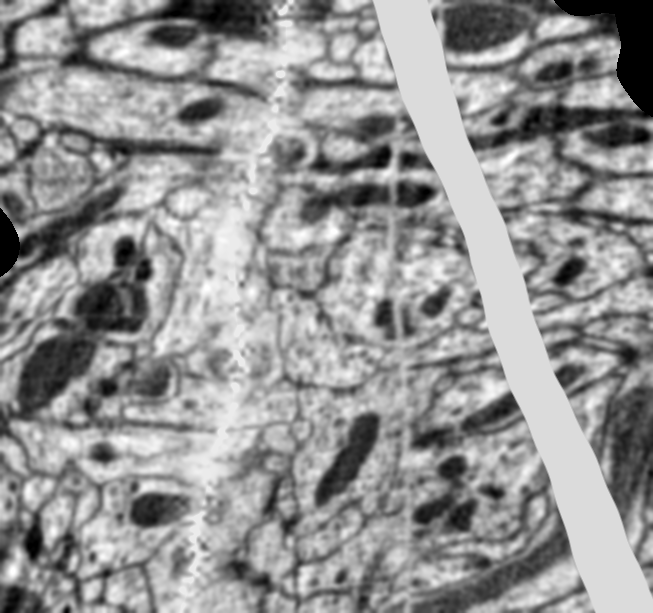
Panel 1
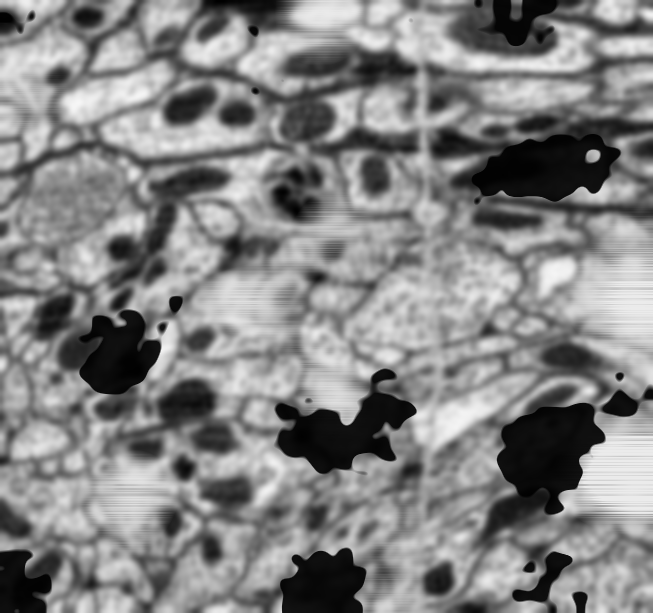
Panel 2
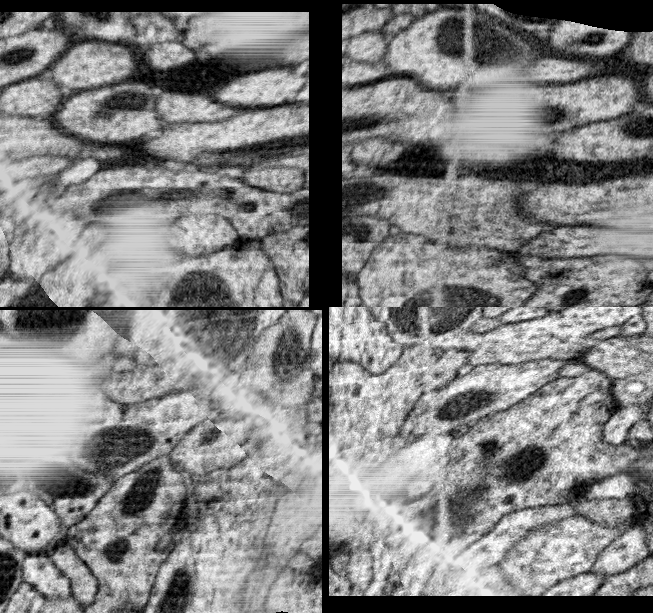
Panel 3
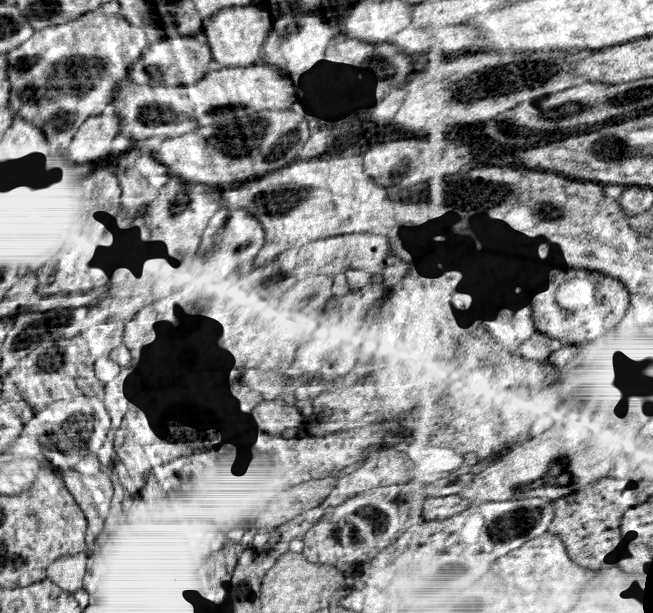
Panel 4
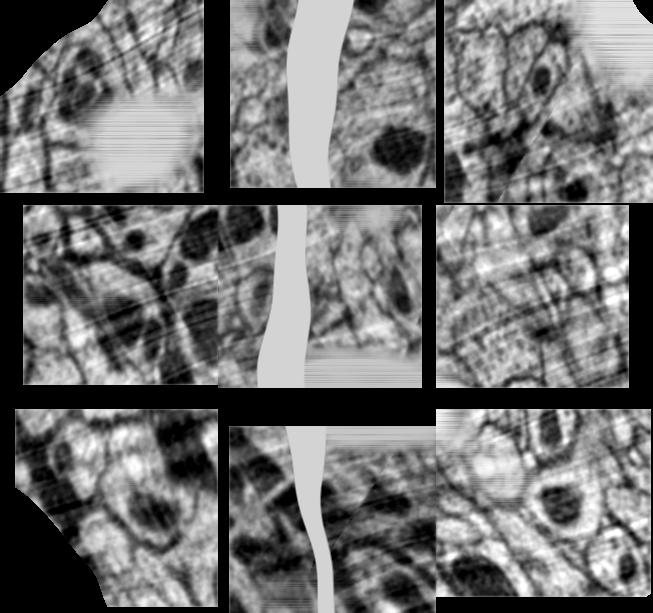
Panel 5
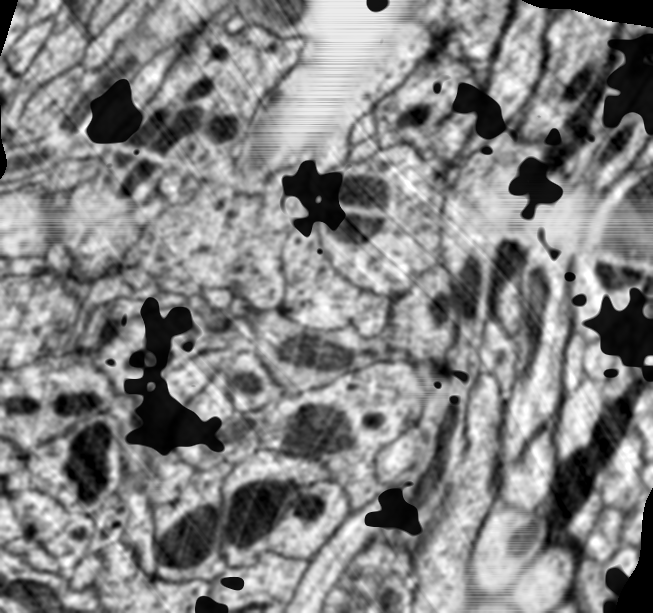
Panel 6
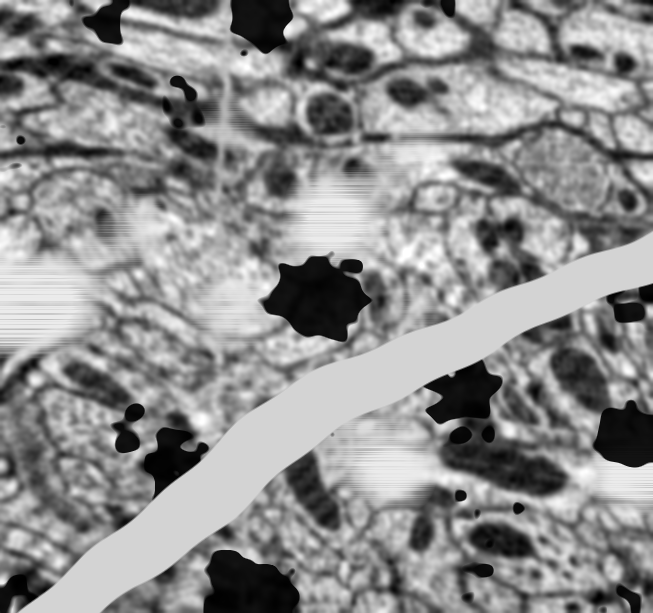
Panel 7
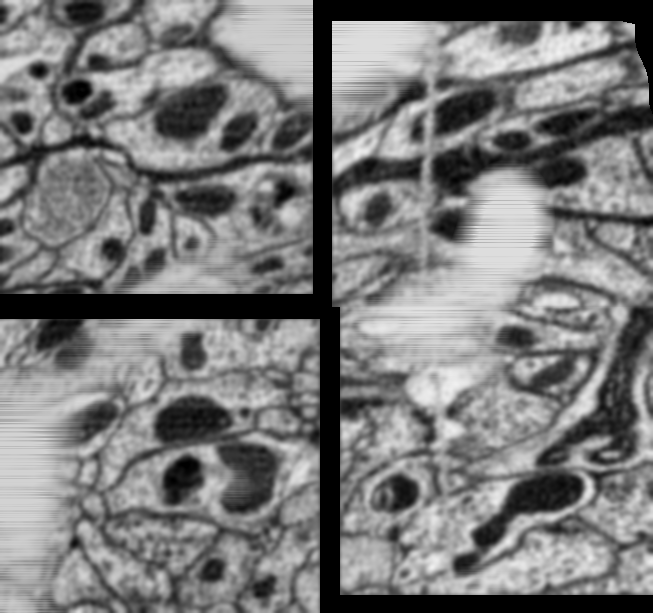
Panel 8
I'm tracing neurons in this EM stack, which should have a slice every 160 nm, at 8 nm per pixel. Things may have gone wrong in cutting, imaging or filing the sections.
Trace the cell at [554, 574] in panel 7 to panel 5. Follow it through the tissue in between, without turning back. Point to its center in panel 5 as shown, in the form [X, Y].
[482, 64]

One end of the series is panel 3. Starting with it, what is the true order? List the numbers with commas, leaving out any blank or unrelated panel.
3, 6, 1, 7, 2, 8, 4, 5

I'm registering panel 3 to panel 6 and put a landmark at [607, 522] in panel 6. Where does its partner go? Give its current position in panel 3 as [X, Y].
[192, 33]

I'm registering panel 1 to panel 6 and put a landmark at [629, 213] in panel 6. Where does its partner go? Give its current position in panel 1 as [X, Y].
[475, 33]

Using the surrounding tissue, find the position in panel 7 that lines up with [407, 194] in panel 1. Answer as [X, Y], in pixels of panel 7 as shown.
[206, 150]

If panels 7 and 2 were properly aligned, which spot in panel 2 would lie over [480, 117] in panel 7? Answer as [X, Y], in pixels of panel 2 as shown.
[148, 136]

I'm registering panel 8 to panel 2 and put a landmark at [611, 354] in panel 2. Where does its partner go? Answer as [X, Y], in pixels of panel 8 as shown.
[601, 340]

